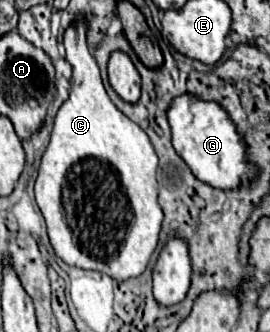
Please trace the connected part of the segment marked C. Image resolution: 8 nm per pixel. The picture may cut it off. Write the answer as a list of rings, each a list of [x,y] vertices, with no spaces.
[[[78,18],[64,32],[74,88],[56,114],[34,192],[58,258],[68,266],[98,270],[114,280],[128,280],[146,270],[158,244],[162,224],[162,210],[156,202],[158,156],[146,132],[108,98],[86,34],[86,18]]]

